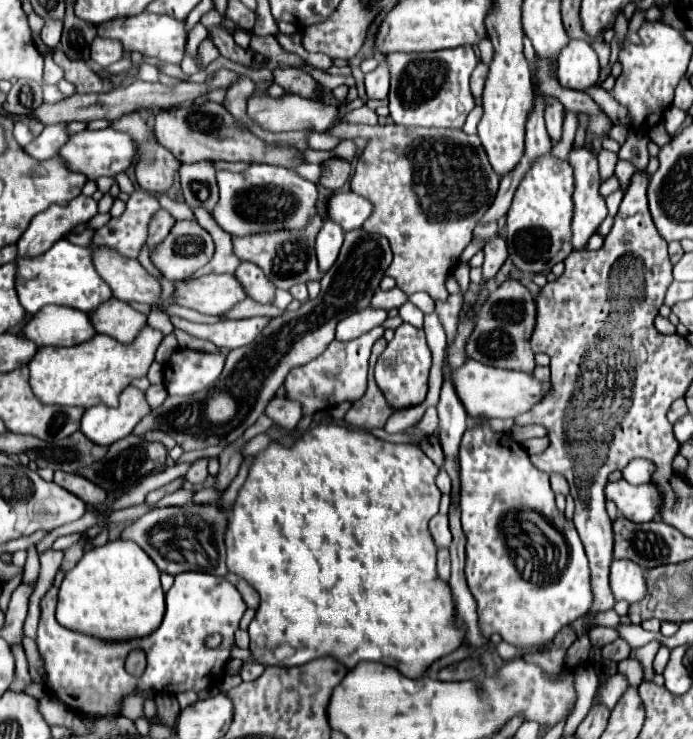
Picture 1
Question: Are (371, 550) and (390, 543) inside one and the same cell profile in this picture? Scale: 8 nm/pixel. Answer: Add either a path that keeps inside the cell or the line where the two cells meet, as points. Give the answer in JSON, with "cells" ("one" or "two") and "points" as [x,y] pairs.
{"cells":"one","points":[[381,550]]}

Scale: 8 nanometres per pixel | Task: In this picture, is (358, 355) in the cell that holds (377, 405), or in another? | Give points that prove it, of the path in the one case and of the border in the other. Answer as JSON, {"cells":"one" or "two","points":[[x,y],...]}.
{"cells":"two","points":[[352,402],[360,399],[366,391],[370,354],[373,345],[383,337]]}

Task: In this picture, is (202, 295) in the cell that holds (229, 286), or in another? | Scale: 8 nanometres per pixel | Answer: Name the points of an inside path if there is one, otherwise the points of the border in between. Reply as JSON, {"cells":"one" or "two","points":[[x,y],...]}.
{"cells":"one","points":[[215,286]]}

